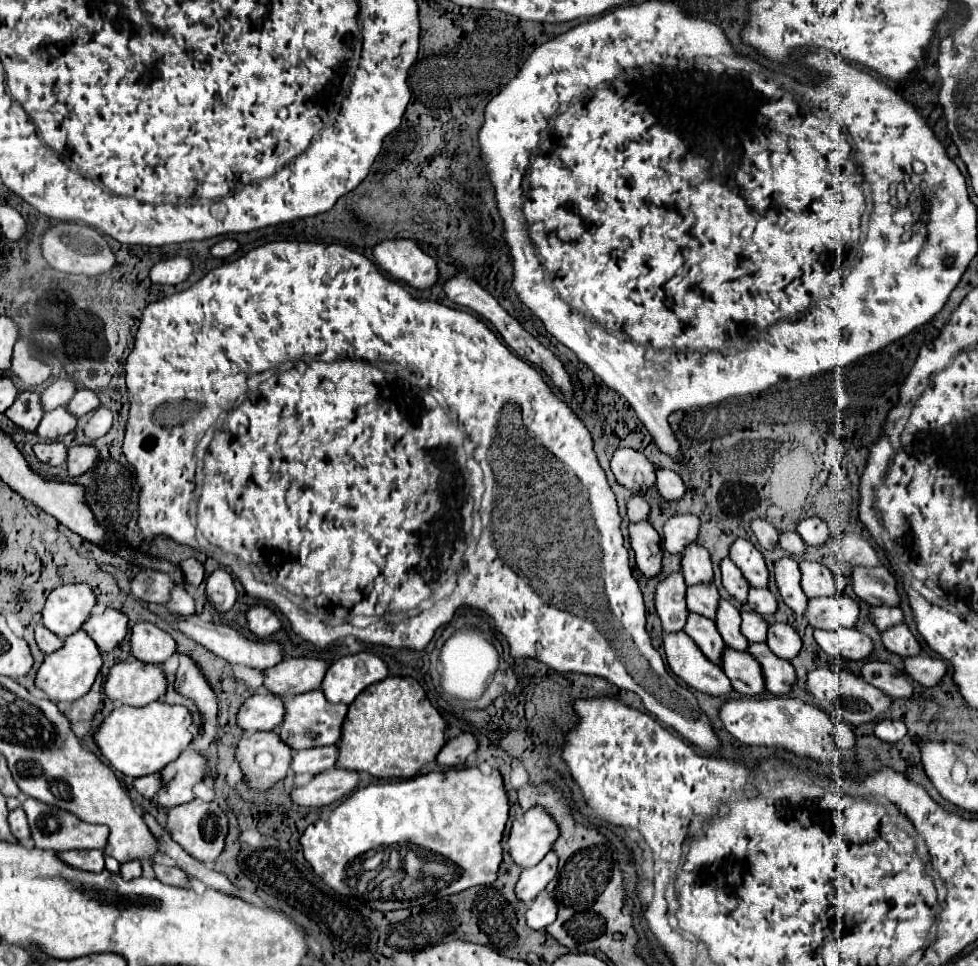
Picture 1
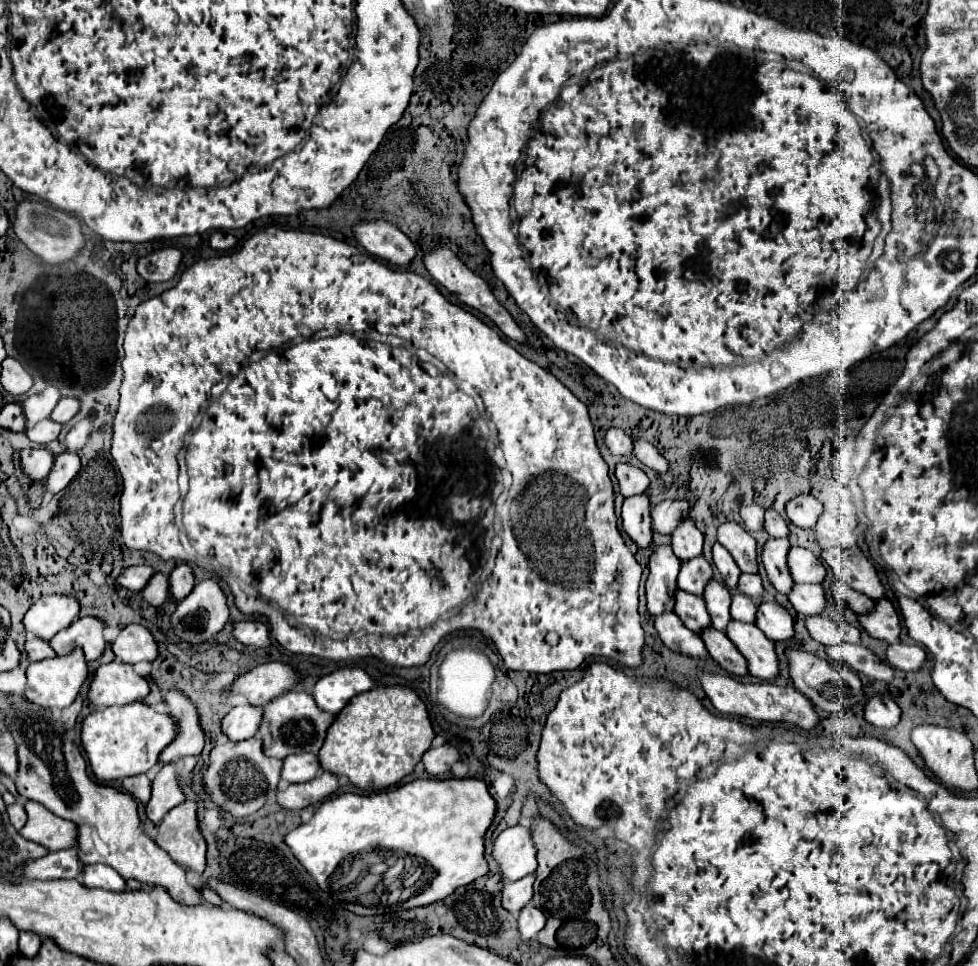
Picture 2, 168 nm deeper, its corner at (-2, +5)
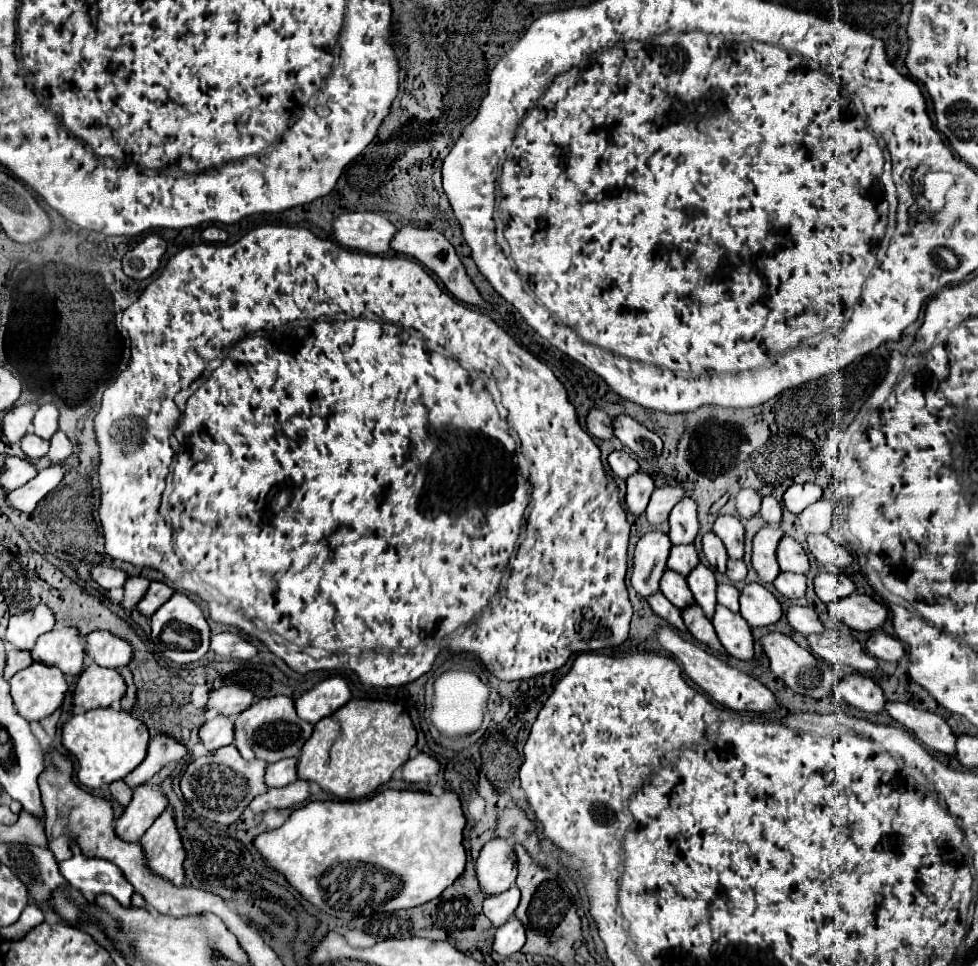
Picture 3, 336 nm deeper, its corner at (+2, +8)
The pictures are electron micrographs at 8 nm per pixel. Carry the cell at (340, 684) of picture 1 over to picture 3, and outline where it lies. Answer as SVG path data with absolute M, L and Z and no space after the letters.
M329 677L317 683L311 691L295 699L295 709L301 719L315 725L323 717L333 715L351 699L351 691L343 677Z

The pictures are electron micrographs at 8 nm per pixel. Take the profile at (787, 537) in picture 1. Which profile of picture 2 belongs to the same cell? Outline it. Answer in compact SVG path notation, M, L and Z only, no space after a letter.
M775 510L765 512L765 530L769 532L771 538L787 538L789 536L787 522Z

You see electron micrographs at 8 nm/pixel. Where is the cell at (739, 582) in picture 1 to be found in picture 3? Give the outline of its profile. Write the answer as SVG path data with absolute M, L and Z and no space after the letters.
M709 531L707 535L703 535L703 553L709 561L709 565L719 571L725 573L725 565L727 565L727 551L725 545L721 543L721 539L717 535L713 535L713 531Z

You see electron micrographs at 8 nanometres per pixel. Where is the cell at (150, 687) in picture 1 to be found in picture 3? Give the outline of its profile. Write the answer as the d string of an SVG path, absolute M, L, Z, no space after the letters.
M91 663L79 675L73 689L73 705L81 709L111 707L125 695L125 681L115 669Z

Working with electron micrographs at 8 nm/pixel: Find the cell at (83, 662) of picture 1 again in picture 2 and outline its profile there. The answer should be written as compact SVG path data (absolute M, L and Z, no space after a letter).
M75 648L71 654L53 656L39 662L31 662L27 668L27 688L25 698L43 708L67 708L79 694L83 682L89 678L89 666L83 650Z

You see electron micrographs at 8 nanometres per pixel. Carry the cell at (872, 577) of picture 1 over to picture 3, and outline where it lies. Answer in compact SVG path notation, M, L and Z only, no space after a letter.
M819 533L819 535L809 535L807 537L807 547L811 549L811 553L815 555L815 559L819 563L835 563L835 565L849 565L853 561L853 557L841 549L827 533Z

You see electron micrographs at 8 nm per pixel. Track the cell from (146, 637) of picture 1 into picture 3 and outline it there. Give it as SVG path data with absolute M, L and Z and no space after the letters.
M109 631L89 633L85 641L85 655L99 667L119 669L131 661L131 645L125 639L111 635Z

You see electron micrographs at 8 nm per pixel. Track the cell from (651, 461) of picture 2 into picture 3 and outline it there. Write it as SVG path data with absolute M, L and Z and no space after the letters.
M617 415L613 419L613 433L641 459L657 457L663 451L663 441L659 439L659 435L649 431L645 425L641 425L629 415Z

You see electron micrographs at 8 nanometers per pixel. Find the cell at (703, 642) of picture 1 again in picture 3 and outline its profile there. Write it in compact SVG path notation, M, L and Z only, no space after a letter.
M667 569L663 573L663 579L661 579L661 593L677 607L677 609L683 609L687 607L689 603L695 603L695 599L691 597L691 591L685 583L685 577L681 577L679 573Z

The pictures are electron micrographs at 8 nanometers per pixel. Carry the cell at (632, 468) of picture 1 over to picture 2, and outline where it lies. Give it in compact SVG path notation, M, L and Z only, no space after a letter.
M609 428L605 434L605 444L615 456L633 456L633 438L619 428Z

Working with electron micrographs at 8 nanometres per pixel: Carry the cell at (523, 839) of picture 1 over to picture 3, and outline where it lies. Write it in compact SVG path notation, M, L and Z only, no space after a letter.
M491 839L479 853L475 873L485 895L499 895L515 883L517 859L505 839Z

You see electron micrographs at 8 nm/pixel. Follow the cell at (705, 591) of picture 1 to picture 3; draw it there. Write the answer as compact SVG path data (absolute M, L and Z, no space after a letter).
M673 545L671 553L669 553L669 561L667 567L677 571L679 575L687 577L691 569L695 569L699 565L699 555L695 551L693 545Z

